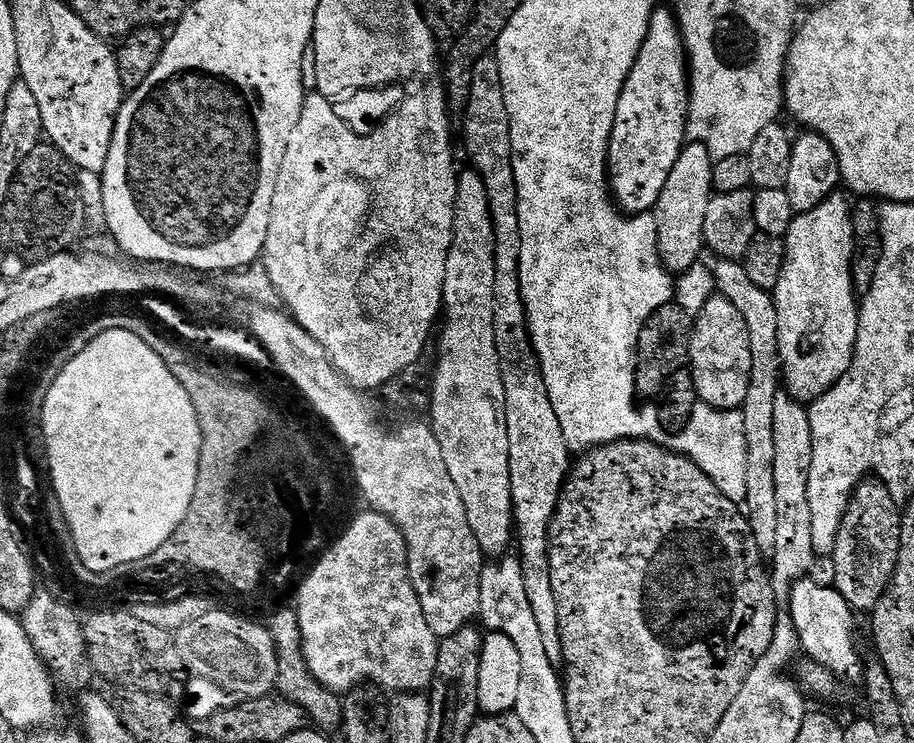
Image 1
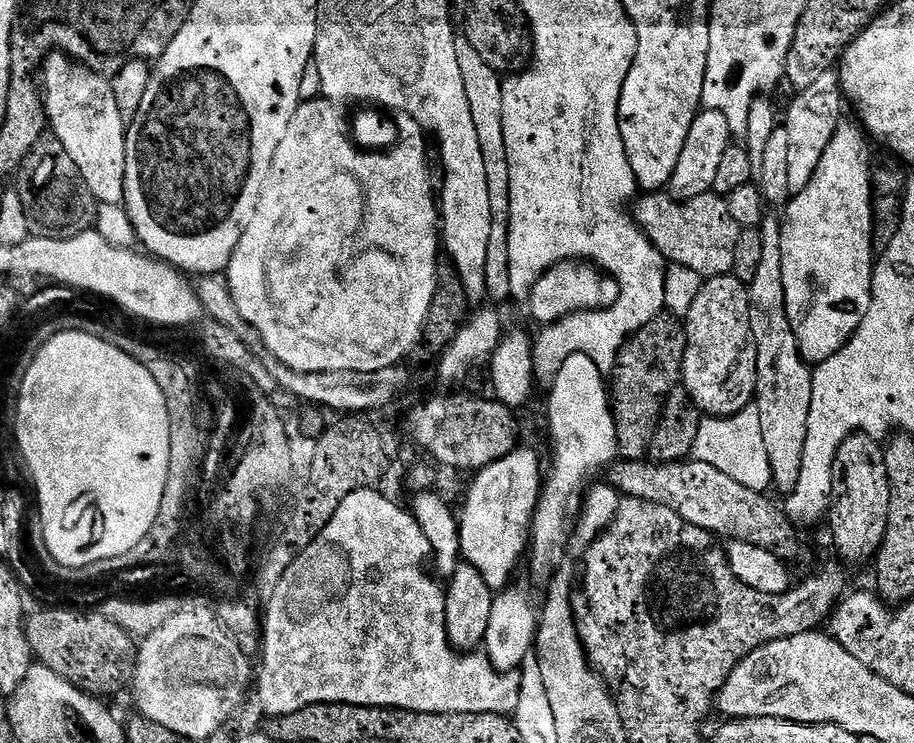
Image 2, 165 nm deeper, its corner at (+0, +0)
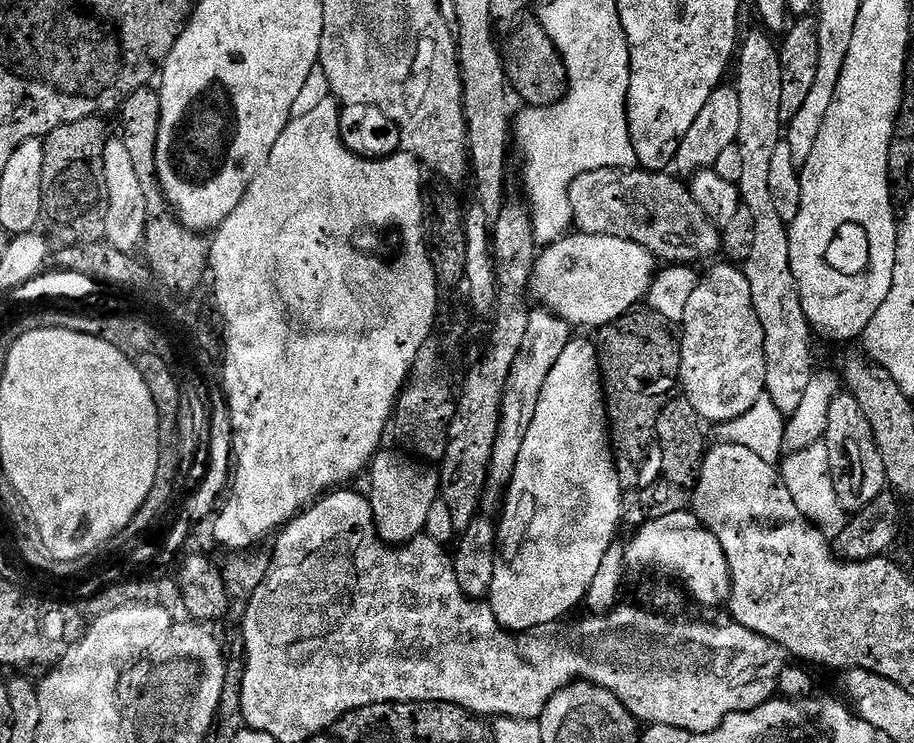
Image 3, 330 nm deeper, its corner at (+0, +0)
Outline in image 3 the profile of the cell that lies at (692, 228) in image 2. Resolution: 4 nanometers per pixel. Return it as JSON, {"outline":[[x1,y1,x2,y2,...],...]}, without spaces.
{"outline":[[605,170,587,172,577,178,568,188,568,202,572,211,572,223,577,233,586,235,606,235,628,239,655,256,657,261,668,266,692,266,695,260,704,260,707,256,719,253,722,248,722,236,717,225,702,214,694,202,691,191,675,180,672,174,653,174,643,170]]}

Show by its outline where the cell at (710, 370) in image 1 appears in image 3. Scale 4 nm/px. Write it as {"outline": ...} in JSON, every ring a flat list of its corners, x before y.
{"outline":[[723,262,708,272,708,277,697,283,686,310,682,327,678,332,680,346,680,383,683,399,687,400,701,421,713,420,716,426,746,414,765,395,766,358,764,357,764,335,749,296,749,286,743,271,731,263]]}

